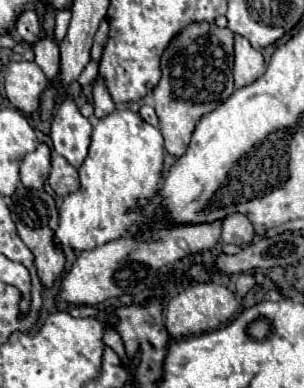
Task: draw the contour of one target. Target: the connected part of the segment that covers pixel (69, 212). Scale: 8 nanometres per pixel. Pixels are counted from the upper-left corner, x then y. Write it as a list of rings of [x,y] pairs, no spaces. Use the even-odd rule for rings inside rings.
[[[116,109],[114,113],[102,117],[92,131],[88,157],[78,169],[80,189],[62,199],[54,243],[74,251],[92,251],[98,245],[126,235],[128,229],[142,217],[142,209],[156,195],[162,161],[162,133],[142,121],[138,113]]]

